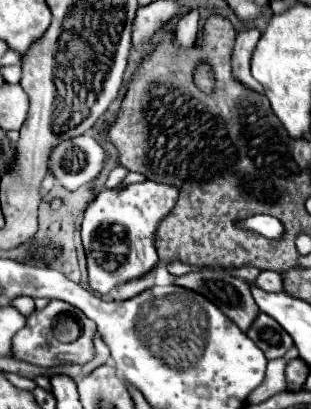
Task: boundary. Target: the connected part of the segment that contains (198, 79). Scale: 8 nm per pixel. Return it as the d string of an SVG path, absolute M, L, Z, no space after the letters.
M208 61L196 65L194 85L196 85L202 93L208 93L208 95L212 93L212 89L214 89L214 77L212 77L212 67L208 65Z

